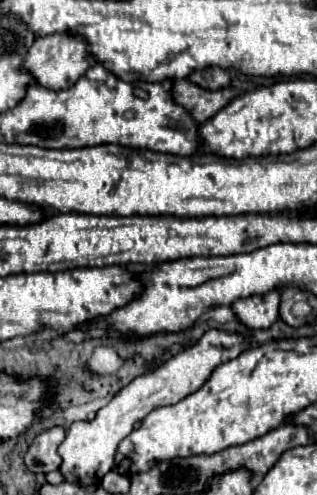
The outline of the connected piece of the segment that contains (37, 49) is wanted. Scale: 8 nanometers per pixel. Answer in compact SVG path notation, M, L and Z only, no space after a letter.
M50 34L38 38L24 58L24 70L32 74L34 82L40 82L40 86L48 86L50 90L66 90L88 70L88 66L90 58L86 52L86 42L76 34Z

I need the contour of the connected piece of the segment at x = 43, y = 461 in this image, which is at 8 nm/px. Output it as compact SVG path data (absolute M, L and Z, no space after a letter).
M54 426L54 428L48 428L44 430L42 434L38 434L28 452L24 454L24 462L26 466L36 472L36 474L46 474L46 472L52 472L52 470L58 470L62 458L58 456L58 446L62 444L66 432L64 428L60 426Z

